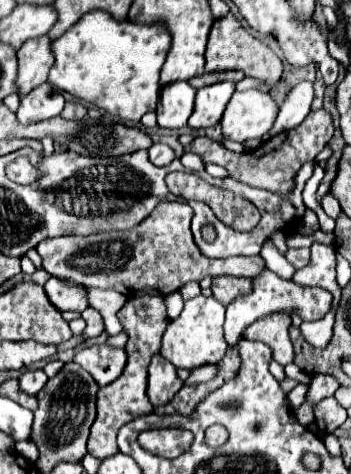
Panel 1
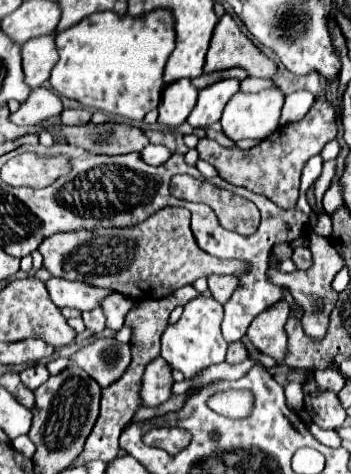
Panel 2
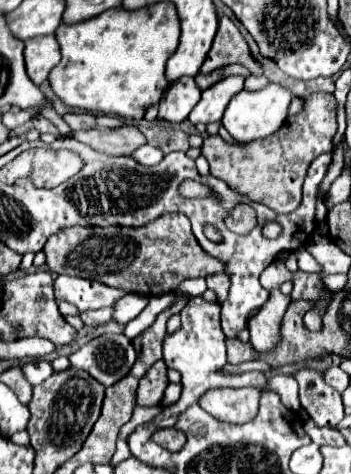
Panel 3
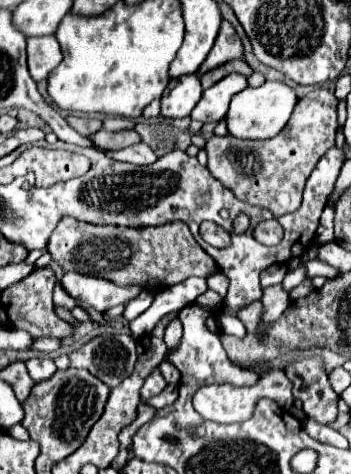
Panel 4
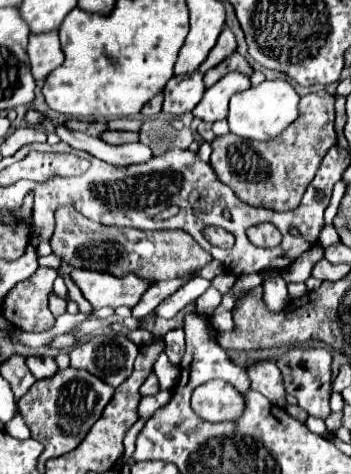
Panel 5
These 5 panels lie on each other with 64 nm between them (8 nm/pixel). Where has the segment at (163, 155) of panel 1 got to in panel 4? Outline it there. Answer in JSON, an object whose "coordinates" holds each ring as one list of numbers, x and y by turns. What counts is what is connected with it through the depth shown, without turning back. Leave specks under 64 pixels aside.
{"coordinates":[[140,142,140,144,134,144,132,148,124,148,120,152,106,152,106,156,112,156,114,160,124,160,124,162,132,162,132,164,138,164,138,166,148,166,148,164,154,164,156,162,156,154,154,150]]}

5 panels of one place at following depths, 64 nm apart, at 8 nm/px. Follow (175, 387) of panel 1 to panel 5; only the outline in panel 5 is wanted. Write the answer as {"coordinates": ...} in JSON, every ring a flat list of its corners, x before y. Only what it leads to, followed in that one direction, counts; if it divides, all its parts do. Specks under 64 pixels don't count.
{"coordinates":[[152,372,148,378,146,378,146,382,144,382,144,386,140,388,140,394,142,396,154,396,154,394,158,394,160,392,160,384,158,384,158,376]]}

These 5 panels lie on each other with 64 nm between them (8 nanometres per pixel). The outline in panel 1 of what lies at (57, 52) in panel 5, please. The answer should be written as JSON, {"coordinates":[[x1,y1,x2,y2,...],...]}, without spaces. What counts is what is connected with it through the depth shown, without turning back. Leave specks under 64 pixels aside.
{"coordinates":[[34,38,26,40,22,48,16,52,18,58,18,74,16,74,16,90,18,96,26,96,32,88,40,86,48,78,48,70,54,64,50,52,50,38]]}

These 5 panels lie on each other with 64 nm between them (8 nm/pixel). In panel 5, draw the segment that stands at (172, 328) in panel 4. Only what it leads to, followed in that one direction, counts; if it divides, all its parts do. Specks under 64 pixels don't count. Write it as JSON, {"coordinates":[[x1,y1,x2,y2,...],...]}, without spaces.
{"coordinates":[[182,328,168,330,164,336,164,342,166,342,166,354,168,354,170,362,178,368,178,360,184,354,184,332,182,332]]}

